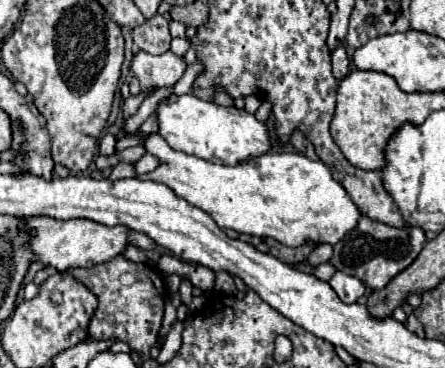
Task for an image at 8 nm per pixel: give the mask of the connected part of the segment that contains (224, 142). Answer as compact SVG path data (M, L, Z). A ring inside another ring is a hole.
M192 94L164 98L156 106L158 134L180 152L198 156L214 164L238 164L252 156L266 154L272 146L266 124L260 124L254 114L238 110L234 106L218 106L206 100L200 100Z

